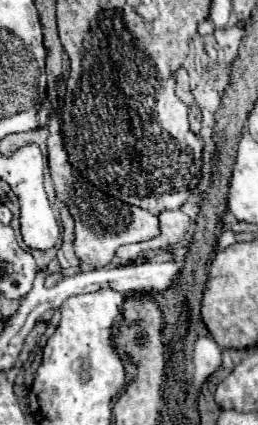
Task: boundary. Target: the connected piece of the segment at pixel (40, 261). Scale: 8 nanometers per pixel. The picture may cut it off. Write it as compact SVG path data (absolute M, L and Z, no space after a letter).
M50 248L50 250L30 250L32 256L36 258L36 264L38 268L44 268L50 264L50 260L56 256L56 248Z

